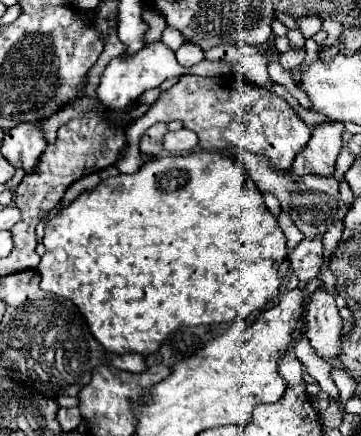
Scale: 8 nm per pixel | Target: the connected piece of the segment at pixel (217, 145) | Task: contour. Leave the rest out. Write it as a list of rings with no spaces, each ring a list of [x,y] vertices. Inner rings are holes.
[[[182,76],[178,84],[170,90],[162,92],[162,96],[154,102],[154,106],[134,124],[128,126],[128,146],[124,158],[116,164],[124,174],[136,174],[142,166],[142,158],[138,158],[138,142],[140,136],[156,122],[172,122],[180,120],[184,126],[198,134],[202,150],[230,150],[228,146],[242,148],[252,154],[262,154],[270,158],[270,162],[280,168],[288,170],[294,162],[296,154],[308,144],[310,128],[302,122],[302,118],[290,108],[290,104],[252,84],[244,84],[244,80],[236,80],[234,84],[226,84],[220,78],[204,78],[204,76]],[[236,94],[236,96],[232,96]],[[246,96],[246,98],[244,98]]]

